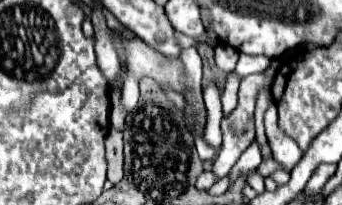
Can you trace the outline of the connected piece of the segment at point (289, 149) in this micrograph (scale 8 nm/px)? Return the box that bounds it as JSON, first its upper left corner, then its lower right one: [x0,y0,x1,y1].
[264,103,300,171]

